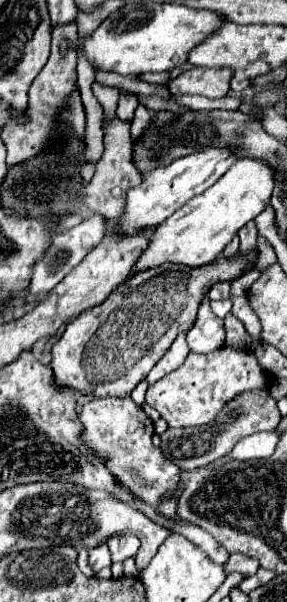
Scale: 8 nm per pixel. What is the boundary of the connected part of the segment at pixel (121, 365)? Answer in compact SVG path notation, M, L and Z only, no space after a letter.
M258 248L250 252L240 252L230 258L218 258L208 266L180 266L180 264L162 264L144 272L138 272L128 278L128 282L120 284L106 302L84 310L78 318L68 322L62 338L52 346L52 370L58 386L70 386L82 394L90 394L96 398L104 396L128 396L138 382L146 378L146 374L154 368L154 364L166 354L178 334L188 332L196 322L196 312L202 300L208 296L210 288L218 282L232 282L240 278L246 270L250 270L258 260Z

